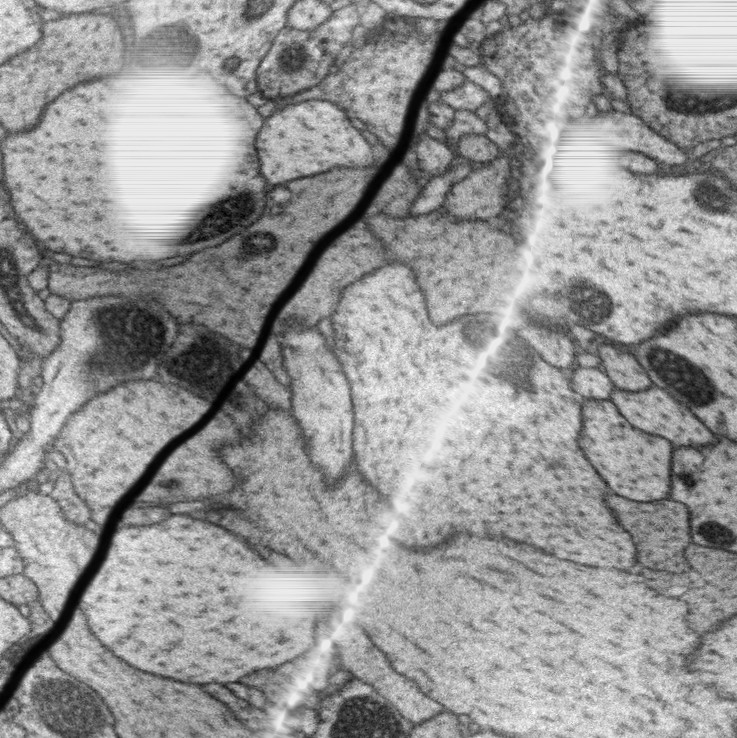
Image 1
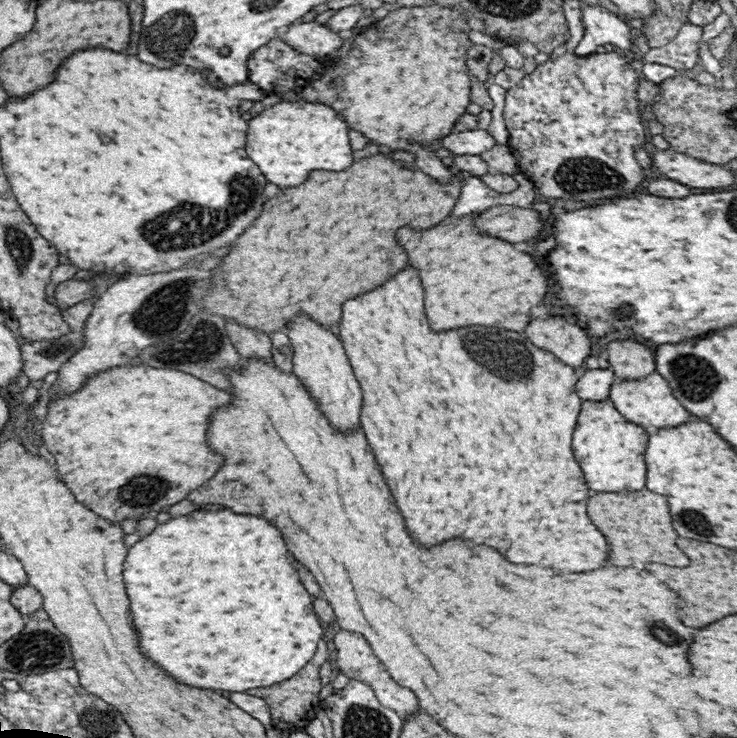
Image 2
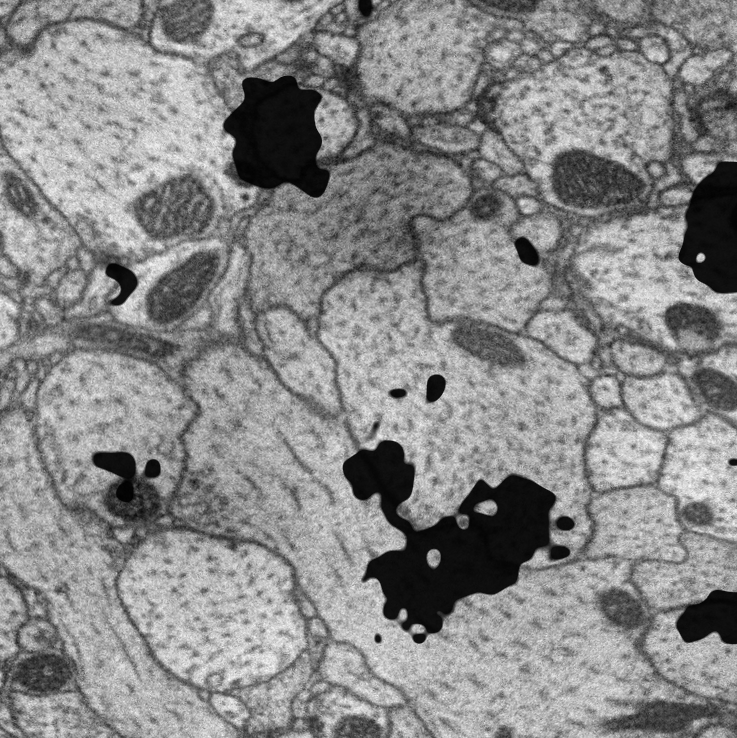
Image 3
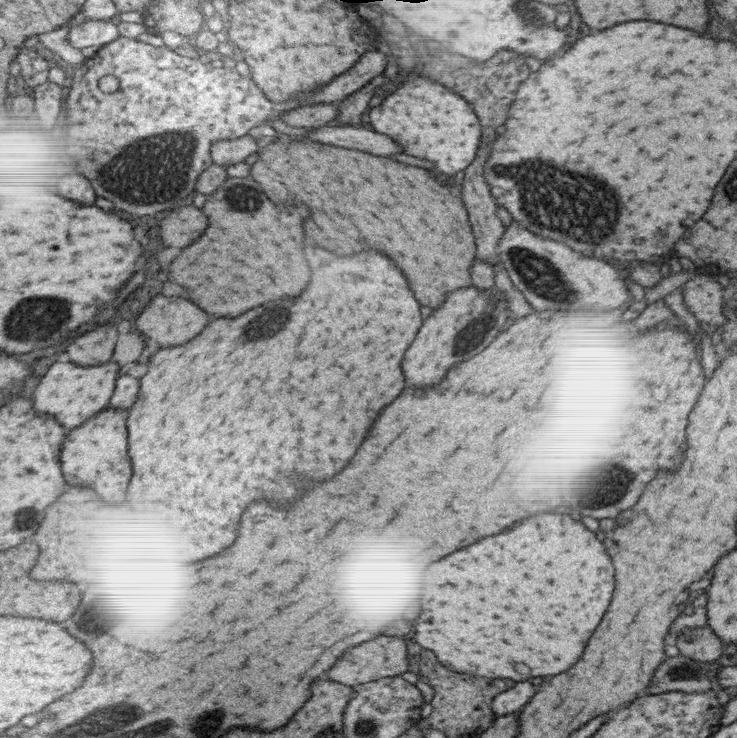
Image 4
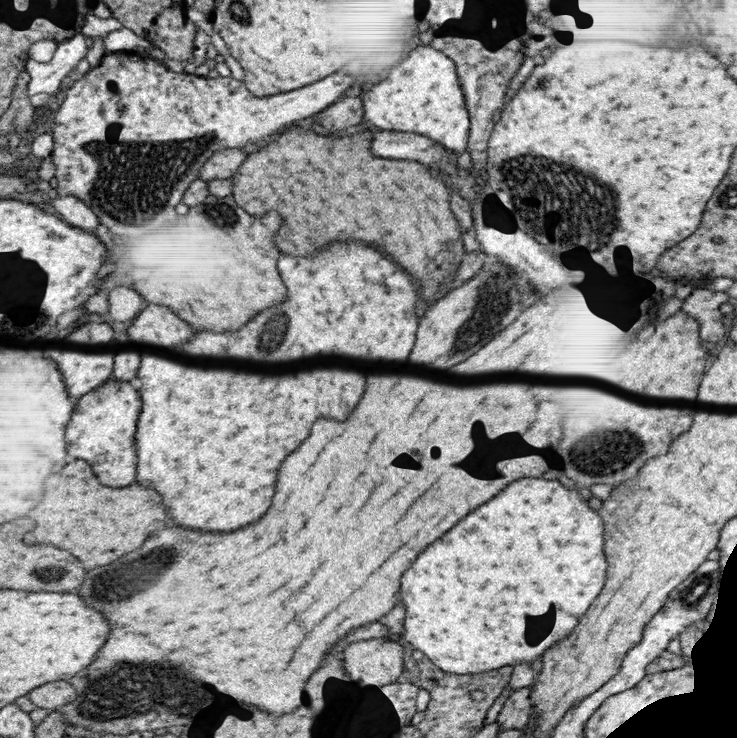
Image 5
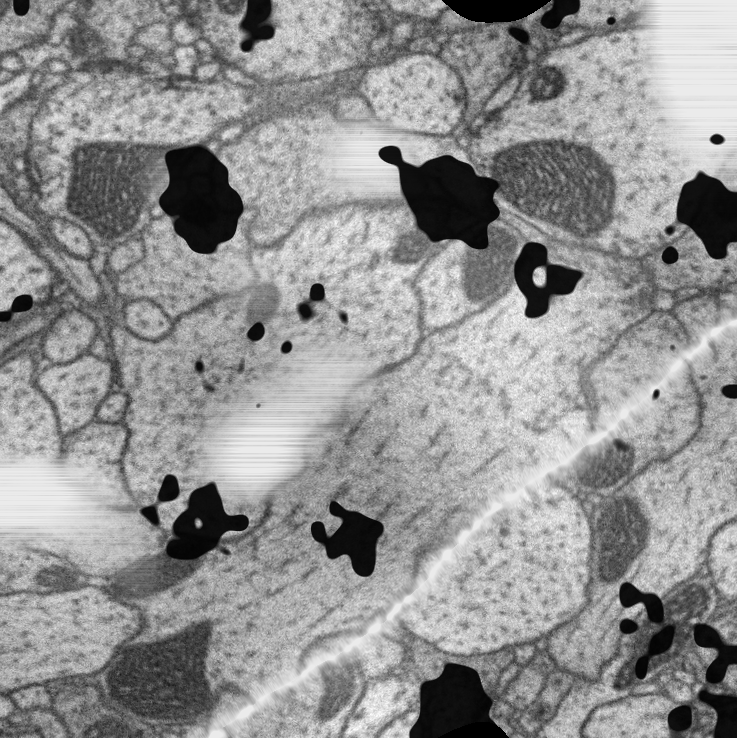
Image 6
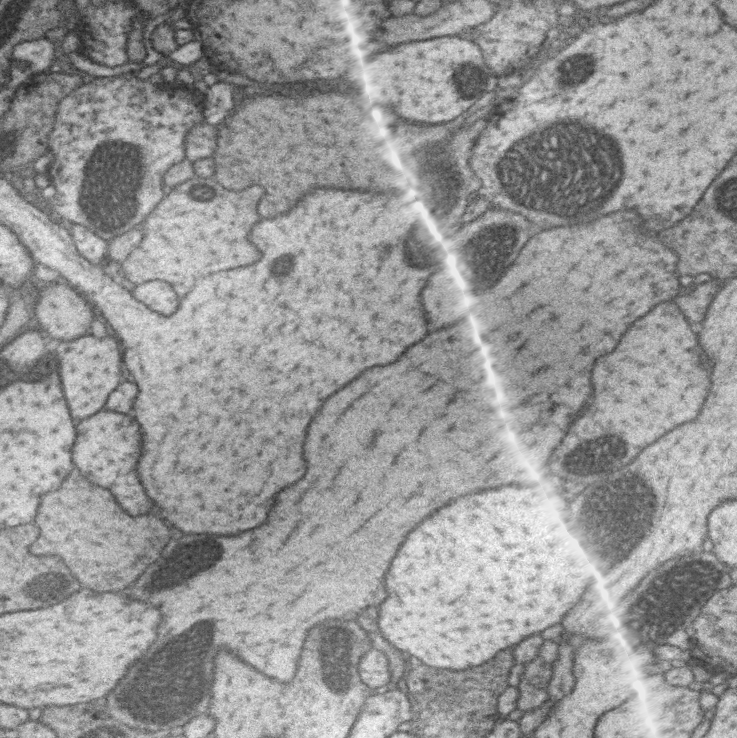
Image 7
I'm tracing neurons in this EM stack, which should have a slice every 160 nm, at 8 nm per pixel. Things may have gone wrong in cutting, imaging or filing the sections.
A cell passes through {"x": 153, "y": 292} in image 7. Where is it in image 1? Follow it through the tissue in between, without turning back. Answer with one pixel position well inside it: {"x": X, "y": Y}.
{"x": 556, "y": 349}

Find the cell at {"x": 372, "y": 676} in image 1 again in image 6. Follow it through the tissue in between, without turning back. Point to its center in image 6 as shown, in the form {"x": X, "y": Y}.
{"x": 377, "y": 658}

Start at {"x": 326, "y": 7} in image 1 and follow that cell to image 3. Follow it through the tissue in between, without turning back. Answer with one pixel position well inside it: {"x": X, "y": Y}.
{"x": 344, "y": 50}

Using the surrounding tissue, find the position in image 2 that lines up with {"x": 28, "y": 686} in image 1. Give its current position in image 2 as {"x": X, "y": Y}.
{"x": 60, "y": 706}

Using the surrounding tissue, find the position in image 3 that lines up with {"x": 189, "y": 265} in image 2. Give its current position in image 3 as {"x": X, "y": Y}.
{"x": 184, "y": 257}

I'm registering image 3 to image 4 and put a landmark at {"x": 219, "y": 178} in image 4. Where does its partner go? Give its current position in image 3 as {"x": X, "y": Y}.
{"x": 524, "y": 184}

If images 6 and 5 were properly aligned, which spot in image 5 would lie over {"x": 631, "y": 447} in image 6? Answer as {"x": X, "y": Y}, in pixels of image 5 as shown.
{"x": 638, "y": 426}

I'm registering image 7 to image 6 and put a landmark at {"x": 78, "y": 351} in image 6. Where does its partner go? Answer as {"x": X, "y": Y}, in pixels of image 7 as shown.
{"x": 88, "y": 338}

